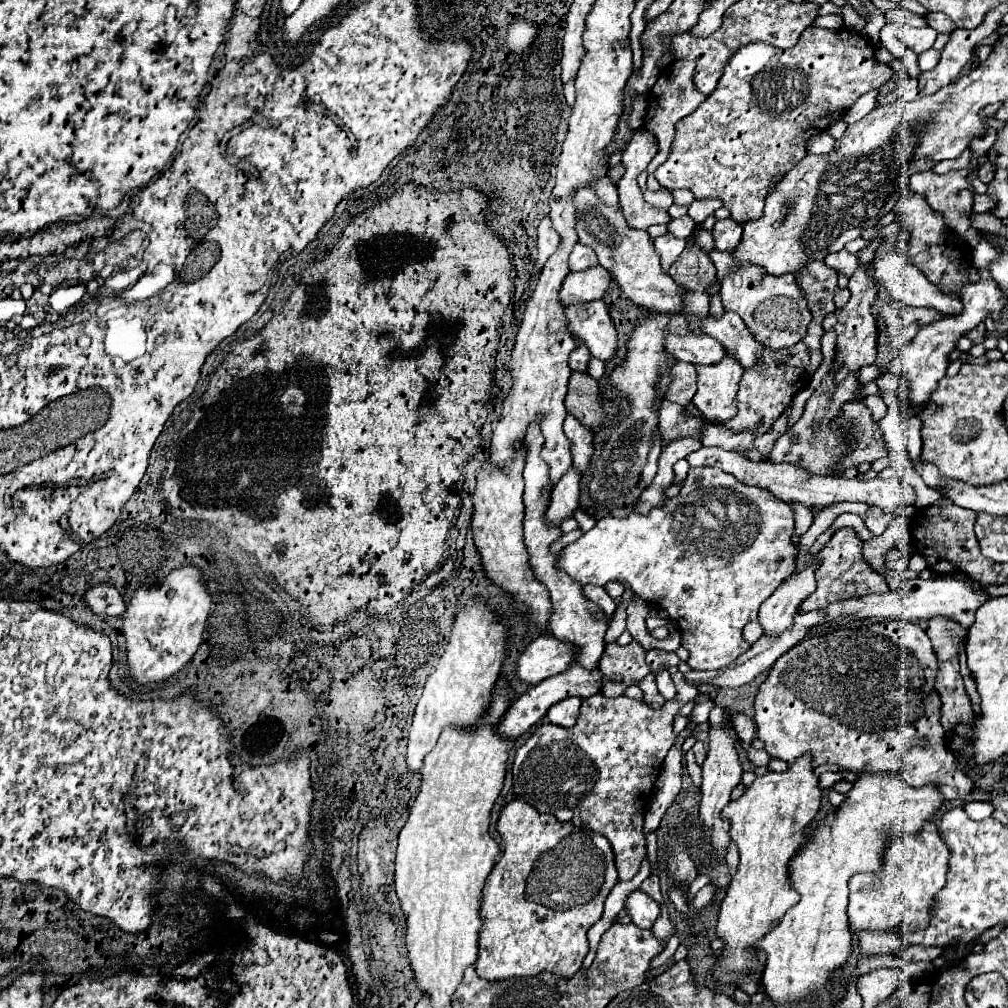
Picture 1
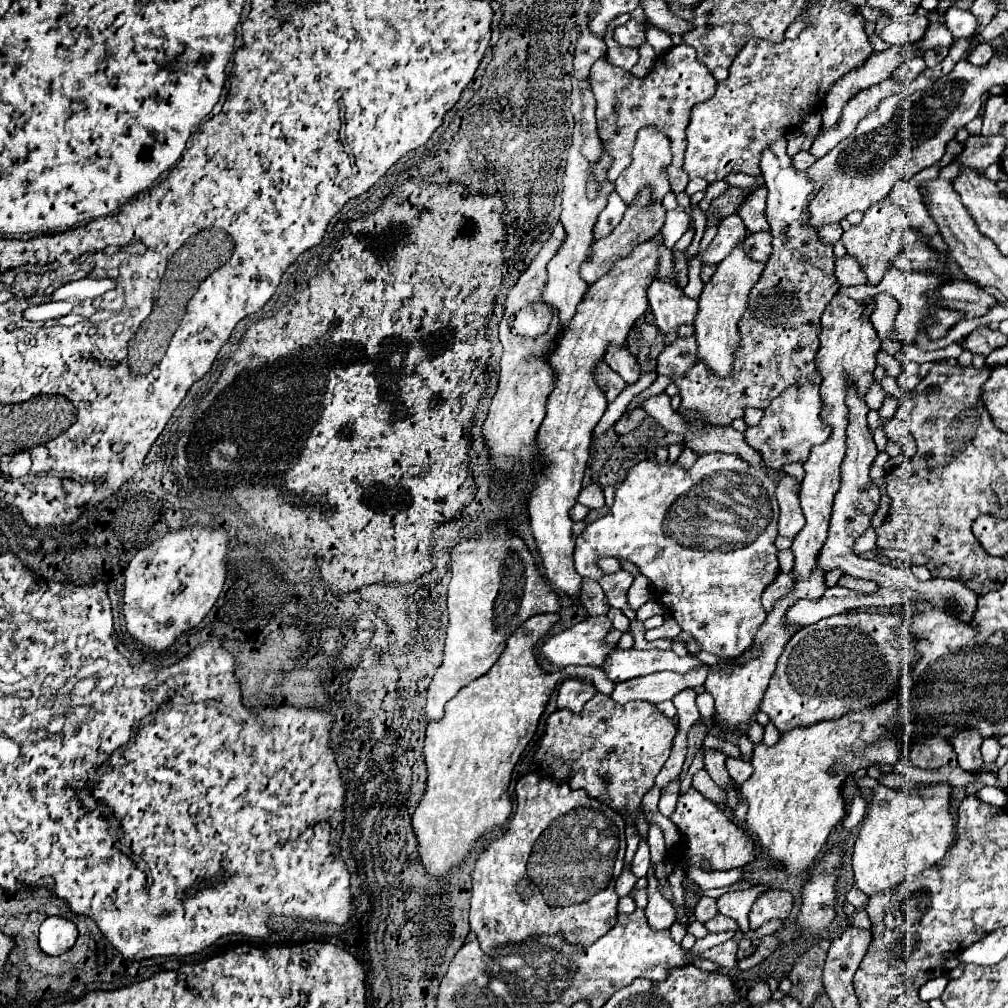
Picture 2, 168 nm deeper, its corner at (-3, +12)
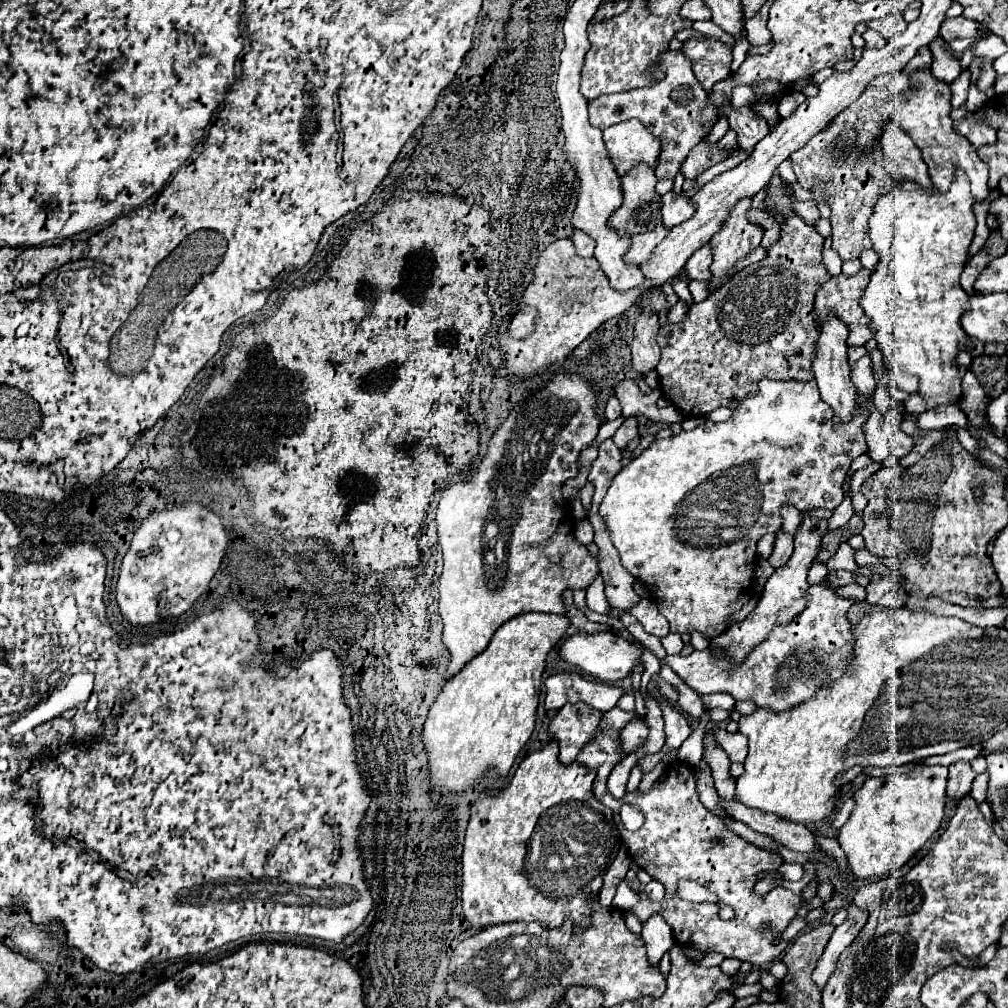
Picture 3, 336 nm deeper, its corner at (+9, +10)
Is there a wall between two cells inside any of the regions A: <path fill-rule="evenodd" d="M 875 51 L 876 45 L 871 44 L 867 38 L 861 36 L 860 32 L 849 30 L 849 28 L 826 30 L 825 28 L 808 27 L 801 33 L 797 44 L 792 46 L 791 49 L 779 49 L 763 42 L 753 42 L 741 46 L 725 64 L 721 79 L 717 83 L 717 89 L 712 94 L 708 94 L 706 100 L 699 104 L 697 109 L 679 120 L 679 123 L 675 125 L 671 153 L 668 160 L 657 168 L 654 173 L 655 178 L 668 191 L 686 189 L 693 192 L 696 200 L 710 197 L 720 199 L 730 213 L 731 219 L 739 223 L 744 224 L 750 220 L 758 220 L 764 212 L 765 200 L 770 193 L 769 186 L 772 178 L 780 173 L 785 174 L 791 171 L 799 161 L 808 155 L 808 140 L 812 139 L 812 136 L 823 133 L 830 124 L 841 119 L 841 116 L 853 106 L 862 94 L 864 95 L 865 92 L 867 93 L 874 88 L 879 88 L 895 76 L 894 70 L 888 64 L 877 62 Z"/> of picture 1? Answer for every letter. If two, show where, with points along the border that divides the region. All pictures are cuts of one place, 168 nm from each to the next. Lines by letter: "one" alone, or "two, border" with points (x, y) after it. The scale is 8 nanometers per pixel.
A: one

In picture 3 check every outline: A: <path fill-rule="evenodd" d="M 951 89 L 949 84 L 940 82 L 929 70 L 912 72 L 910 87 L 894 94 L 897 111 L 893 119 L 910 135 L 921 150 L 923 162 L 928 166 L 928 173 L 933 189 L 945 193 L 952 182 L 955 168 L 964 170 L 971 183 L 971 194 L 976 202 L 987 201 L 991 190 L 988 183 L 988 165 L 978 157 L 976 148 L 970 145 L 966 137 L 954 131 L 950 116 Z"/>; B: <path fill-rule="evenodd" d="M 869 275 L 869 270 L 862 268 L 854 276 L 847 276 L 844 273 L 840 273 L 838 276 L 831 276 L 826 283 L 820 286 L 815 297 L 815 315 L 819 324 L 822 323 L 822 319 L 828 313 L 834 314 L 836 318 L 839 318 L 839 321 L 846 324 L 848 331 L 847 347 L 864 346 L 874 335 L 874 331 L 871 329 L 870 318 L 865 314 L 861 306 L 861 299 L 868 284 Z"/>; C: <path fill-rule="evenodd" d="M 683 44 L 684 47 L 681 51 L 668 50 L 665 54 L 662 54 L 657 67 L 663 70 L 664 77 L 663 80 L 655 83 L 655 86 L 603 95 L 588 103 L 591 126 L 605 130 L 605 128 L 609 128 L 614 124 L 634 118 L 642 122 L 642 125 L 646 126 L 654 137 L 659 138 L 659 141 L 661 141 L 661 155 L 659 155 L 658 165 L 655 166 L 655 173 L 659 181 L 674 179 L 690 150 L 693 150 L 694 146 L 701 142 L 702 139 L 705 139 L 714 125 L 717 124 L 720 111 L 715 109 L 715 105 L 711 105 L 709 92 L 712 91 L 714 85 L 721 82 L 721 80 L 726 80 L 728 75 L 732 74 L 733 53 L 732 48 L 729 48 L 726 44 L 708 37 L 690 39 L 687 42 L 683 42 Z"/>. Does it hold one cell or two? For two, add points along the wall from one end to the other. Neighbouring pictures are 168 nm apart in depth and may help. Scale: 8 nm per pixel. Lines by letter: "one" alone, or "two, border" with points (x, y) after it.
A: one
B: one
C: two, border (680, 51), (689, 59), (695, 77), (708, 92)

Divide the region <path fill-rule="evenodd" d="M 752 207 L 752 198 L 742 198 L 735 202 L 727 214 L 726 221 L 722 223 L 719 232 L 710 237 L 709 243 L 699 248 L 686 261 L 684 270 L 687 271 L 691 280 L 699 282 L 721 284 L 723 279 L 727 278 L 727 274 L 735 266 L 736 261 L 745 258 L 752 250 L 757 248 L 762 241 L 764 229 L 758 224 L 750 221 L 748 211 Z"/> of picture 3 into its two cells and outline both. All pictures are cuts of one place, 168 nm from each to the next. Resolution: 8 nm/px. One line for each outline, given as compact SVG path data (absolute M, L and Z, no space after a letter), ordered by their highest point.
M751 197L735 202L719 232L710 237L709 244L713 254L710 266L711 283L721 284L735 262L745 258L761 243L765 231L748 218L751 207Z
M709 243L699 248L686 261L684 270L687 271L691 280L698 280L699 282L711 282L710 266L713 261L713 254L711 253L711 246Z

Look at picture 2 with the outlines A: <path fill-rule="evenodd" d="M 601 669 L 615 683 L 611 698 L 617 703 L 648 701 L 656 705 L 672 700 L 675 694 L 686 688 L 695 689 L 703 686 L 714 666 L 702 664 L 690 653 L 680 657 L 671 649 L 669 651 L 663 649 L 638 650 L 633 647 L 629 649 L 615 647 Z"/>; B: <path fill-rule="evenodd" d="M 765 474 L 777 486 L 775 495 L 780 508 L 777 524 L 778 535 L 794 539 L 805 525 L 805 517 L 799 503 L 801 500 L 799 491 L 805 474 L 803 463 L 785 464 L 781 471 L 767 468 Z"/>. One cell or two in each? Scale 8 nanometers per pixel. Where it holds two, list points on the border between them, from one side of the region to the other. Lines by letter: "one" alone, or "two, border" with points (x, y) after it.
A: two, border (703, 665), (692, 667), (682, 673), (671, 670), (655, 671), (615, 683)
B: two, border (781, 471), (785, 471), (796, 481), (798, 484), (796, 487), (799, 490)

